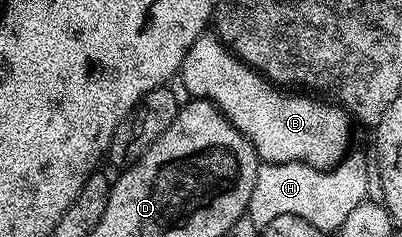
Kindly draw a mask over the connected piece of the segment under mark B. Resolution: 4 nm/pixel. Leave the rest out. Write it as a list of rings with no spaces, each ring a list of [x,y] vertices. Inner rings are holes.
[[[205,35],[197,39],[194,47],[190,47],[179,73],[186,81],[187,90],[191,96],[217,105],[227,117],[228,122],[255,147],[261,162],[277,165],[291,161],[305,161],[316,169],[331,169],[333,165],[340,164],[349,152],[348,136],[351,135],[352,129],[348,126],[348,121],[350,122],[348,110],[340,108],[335,103],[325,103],[323,100],[313,99],[308,95],[293,95],[273,85],[268,78],[263,77],[255,69],[251,69],[245,61],[238,60],[215,35]]]

